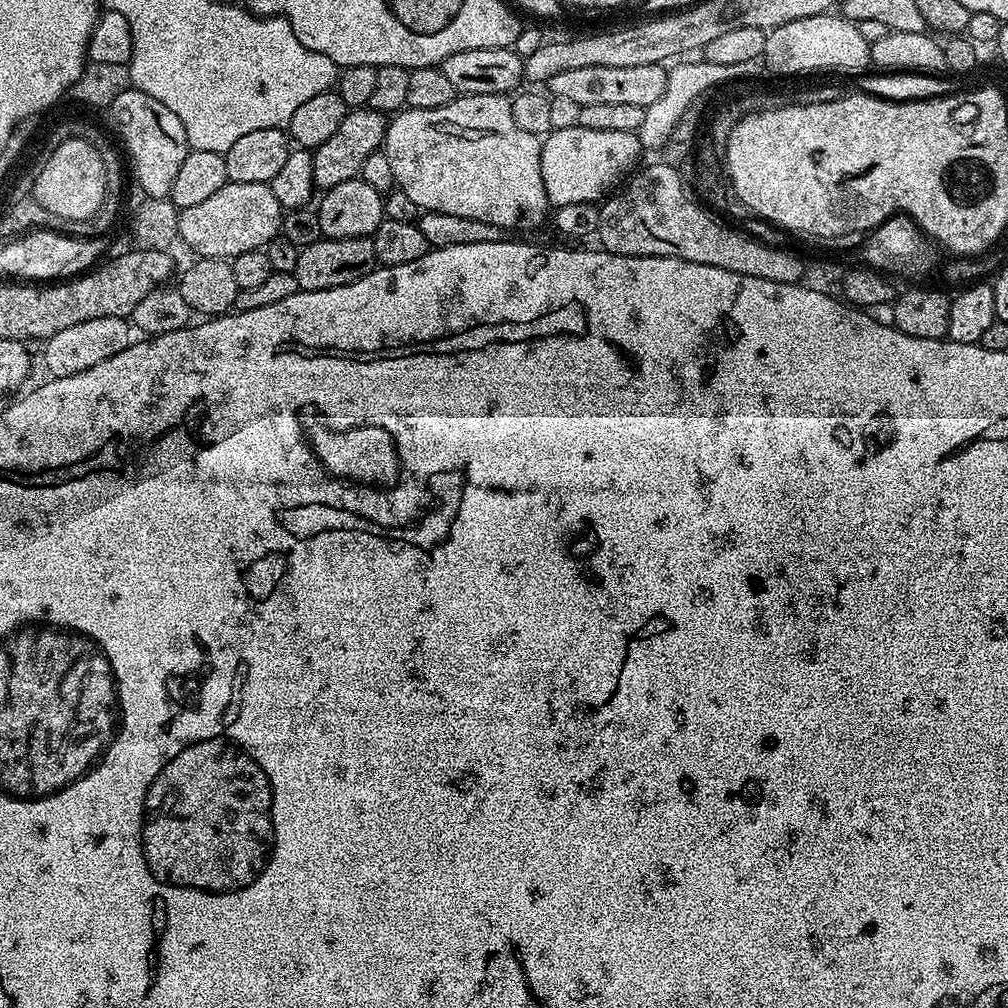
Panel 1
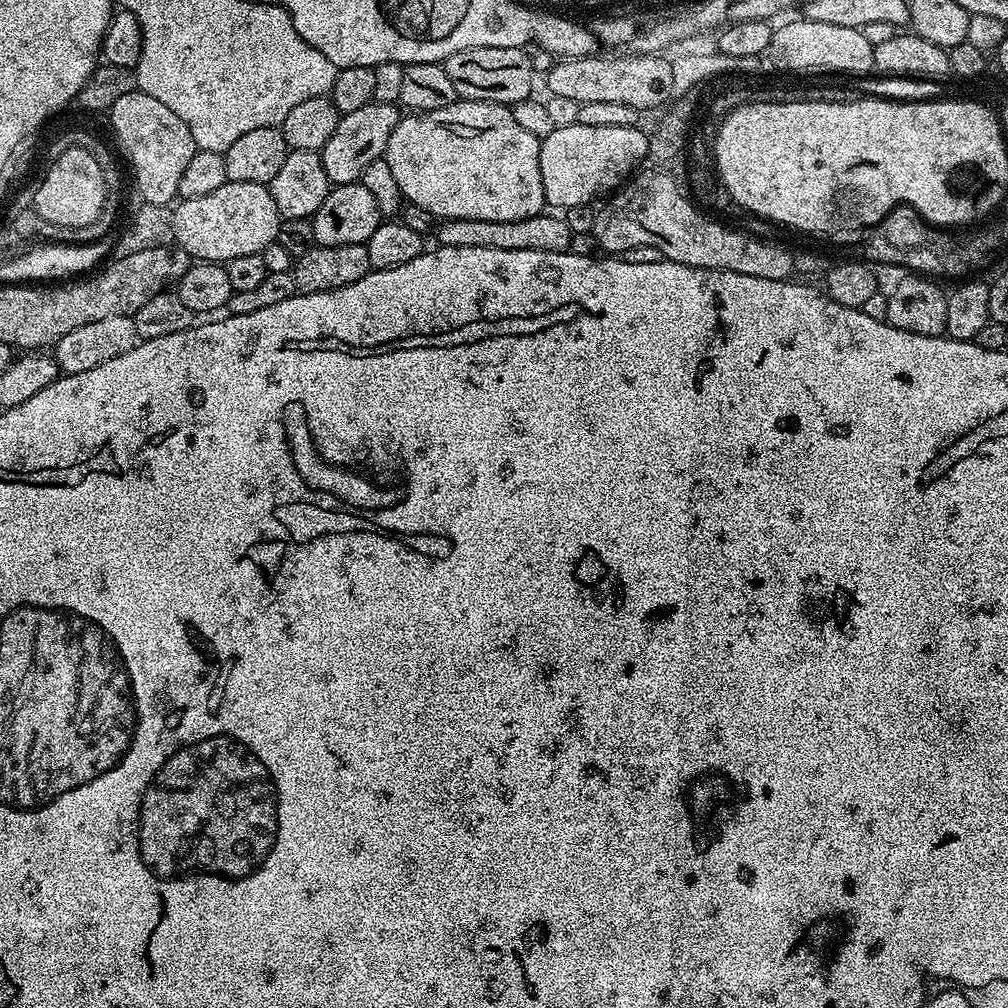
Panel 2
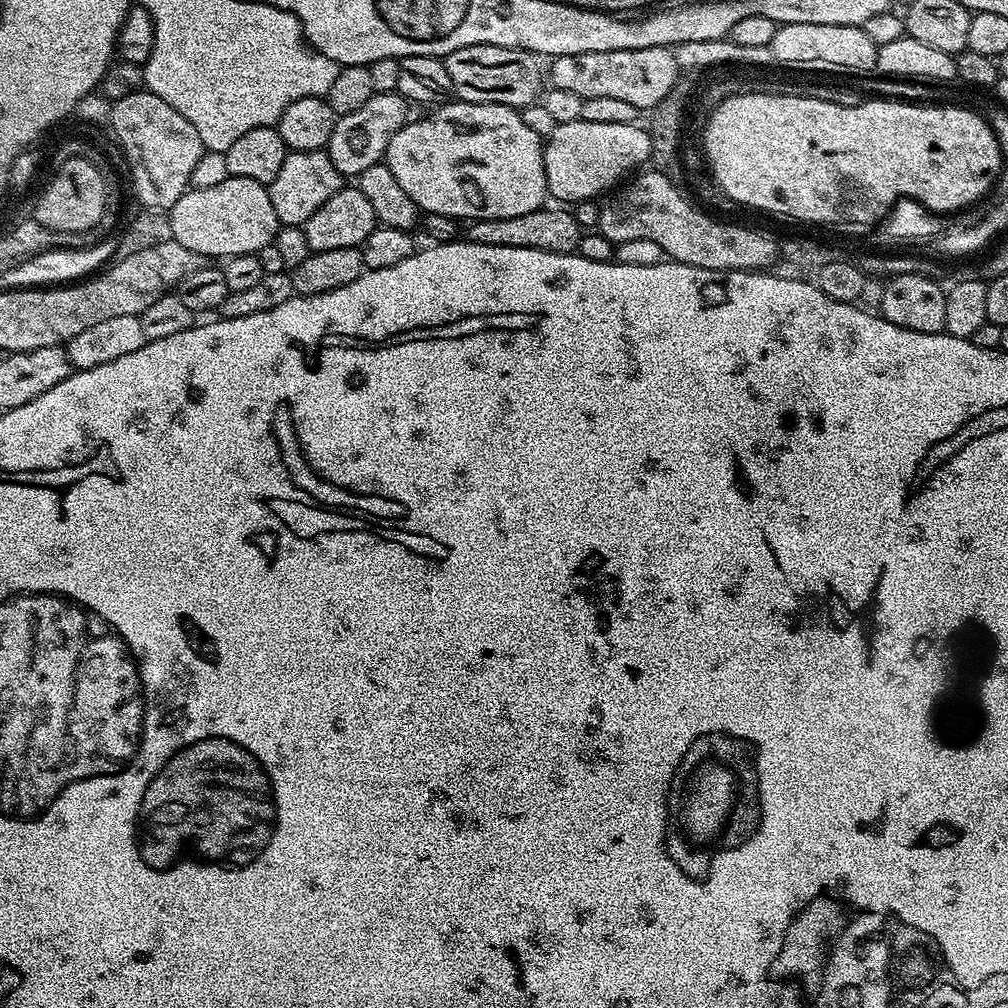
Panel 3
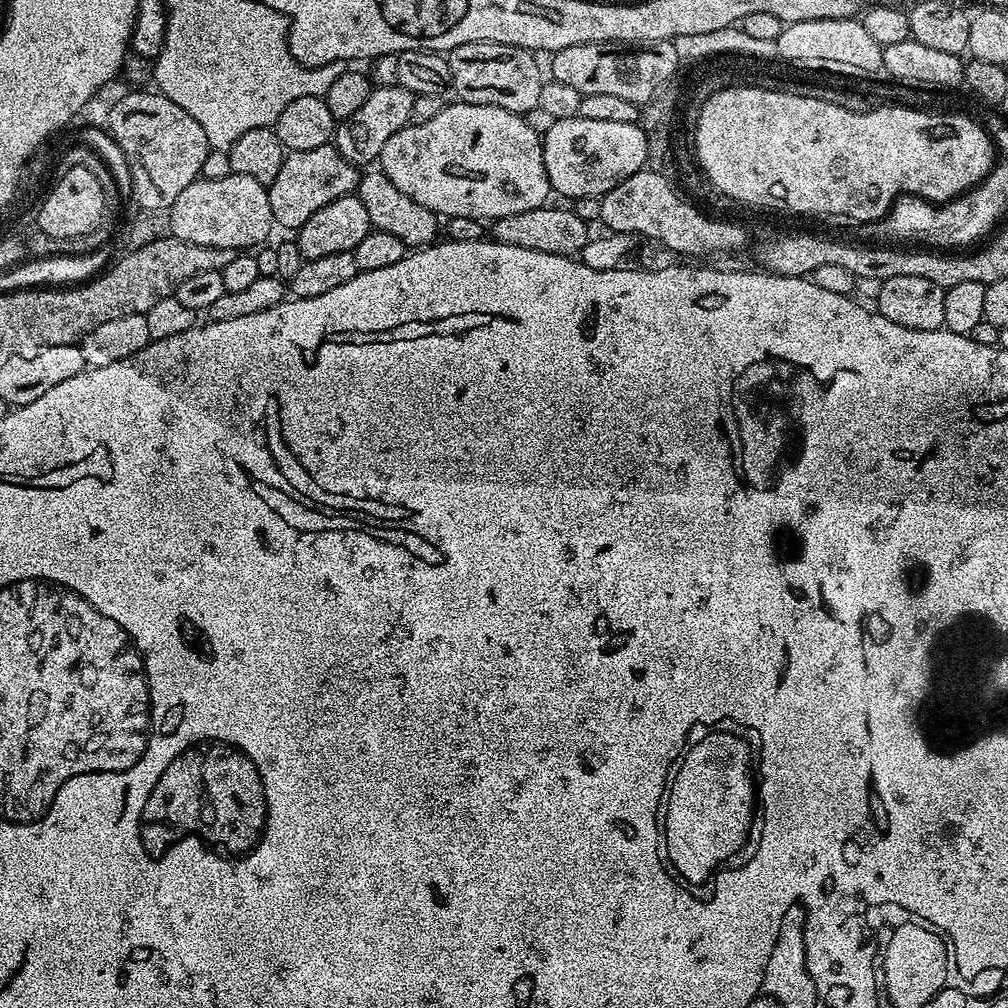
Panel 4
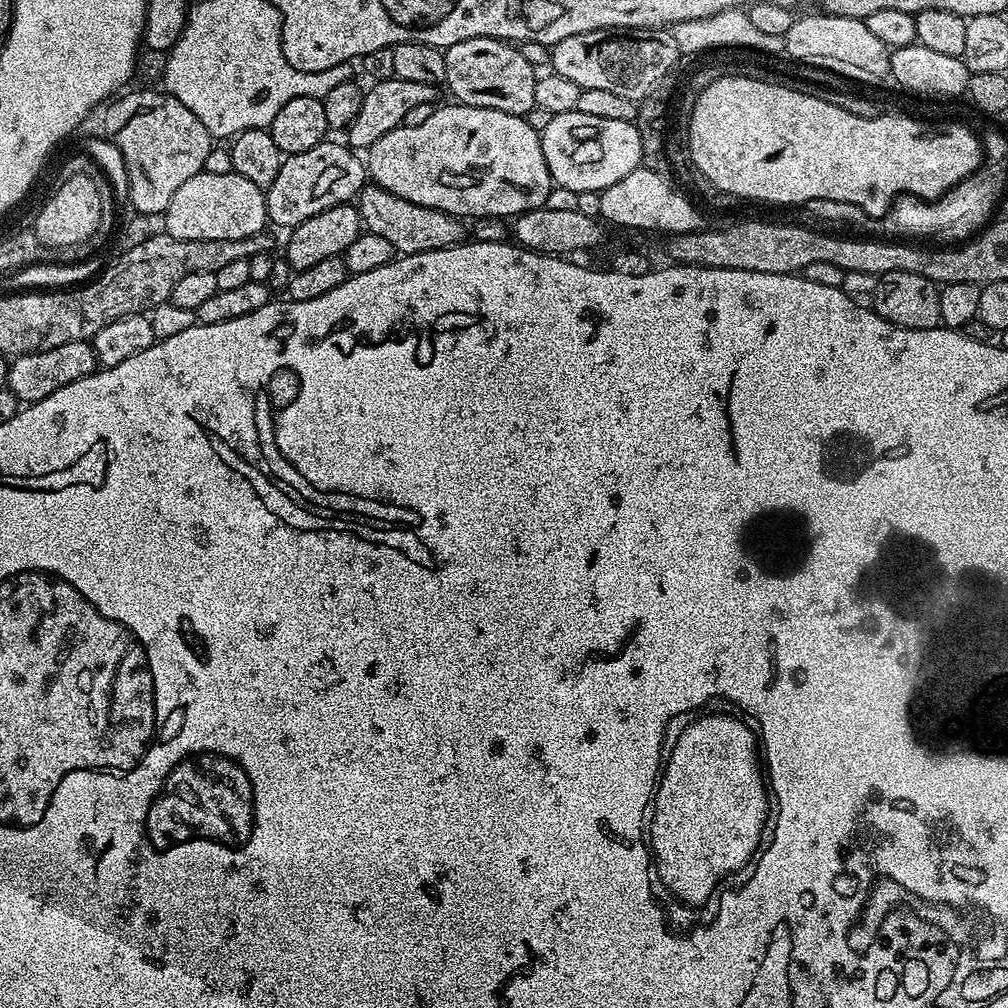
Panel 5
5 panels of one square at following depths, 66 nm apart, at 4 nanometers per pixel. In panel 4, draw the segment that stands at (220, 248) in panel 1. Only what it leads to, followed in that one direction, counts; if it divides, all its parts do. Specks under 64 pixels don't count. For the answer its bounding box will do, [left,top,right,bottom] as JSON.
[167,172,274,250]

